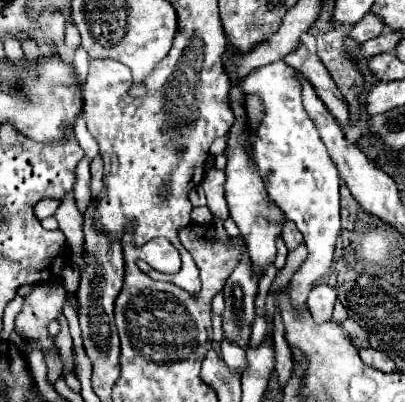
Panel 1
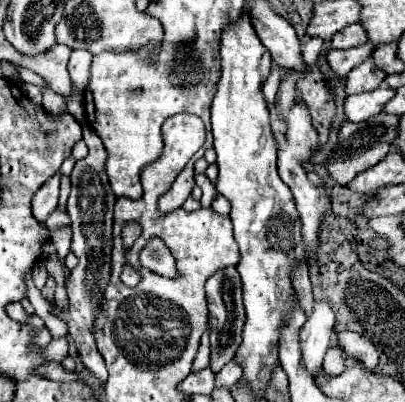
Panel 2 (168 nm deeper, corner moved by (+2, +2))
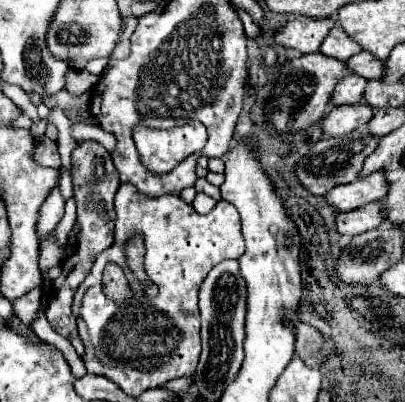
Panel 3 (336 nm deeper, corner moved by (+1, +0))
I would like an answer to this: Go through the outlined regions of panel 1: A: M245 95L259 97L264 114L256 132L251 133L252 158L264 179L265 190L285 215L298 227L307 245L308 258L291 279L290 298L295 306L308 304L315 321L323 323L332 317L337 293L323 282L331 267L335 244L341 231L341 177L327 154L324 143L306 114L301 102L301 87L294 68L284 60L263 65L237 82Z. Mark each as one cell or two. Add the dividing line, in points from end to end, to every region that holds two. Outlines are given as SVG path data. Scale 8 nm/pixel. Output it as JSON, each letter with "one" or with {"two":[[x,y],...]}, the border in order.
{"A":{"two":[[321,281],[317,281],[308,291],[307,303]]}}

